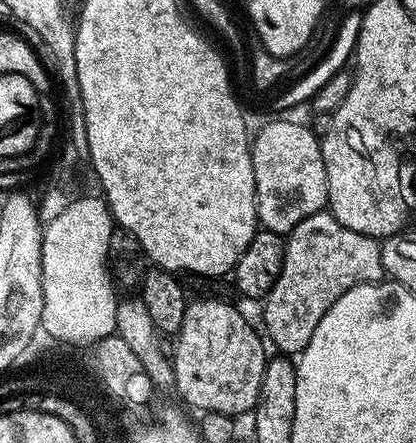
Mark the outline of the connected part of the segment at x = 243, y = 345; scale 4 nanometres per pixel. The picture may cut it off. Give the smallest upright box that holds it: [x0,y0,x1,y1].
[171,300,269,416]

